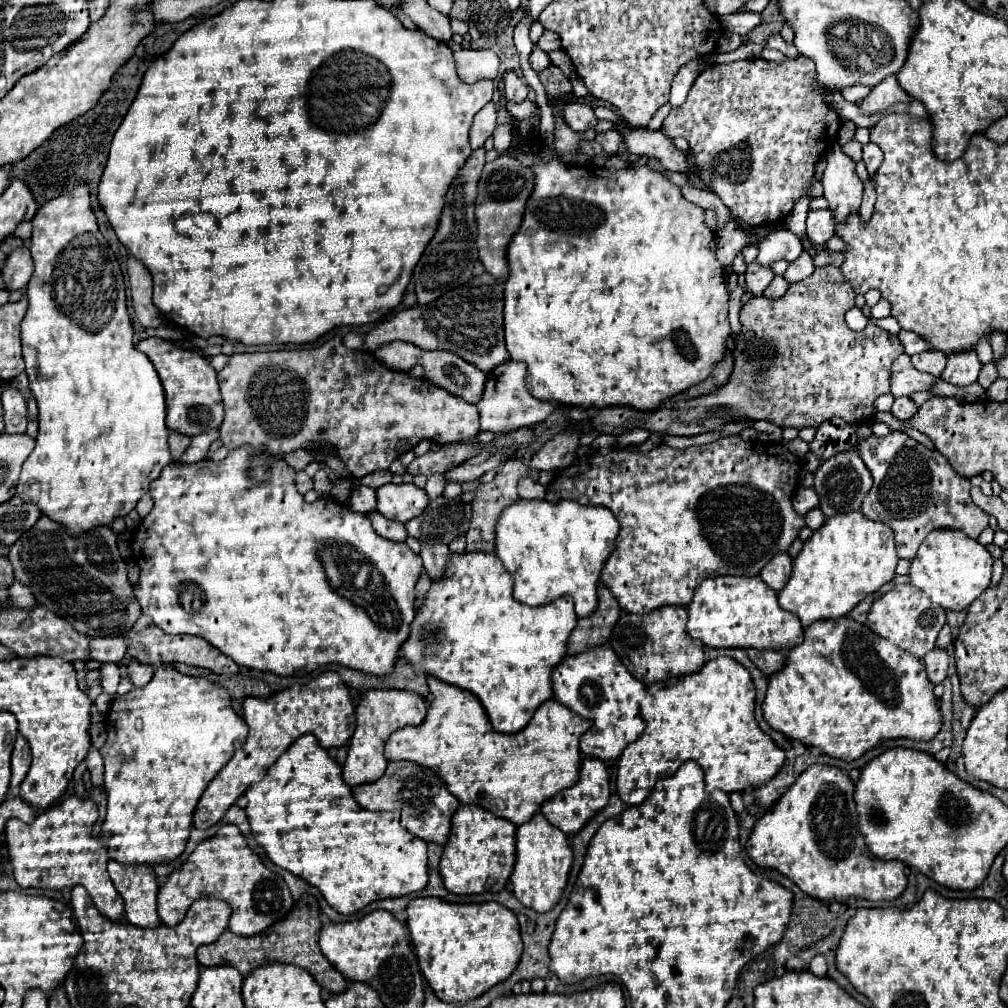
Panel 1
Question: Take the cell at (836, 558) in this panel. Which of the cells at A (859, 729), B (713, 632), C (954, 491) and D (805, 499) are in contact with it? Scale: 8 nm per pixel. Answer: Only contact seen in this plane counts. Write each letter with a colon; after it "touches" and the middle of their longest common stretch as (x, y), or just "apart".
A: touches (825, 618)
B: touches (788, 610)
C: touches (888, 527)
D: apart

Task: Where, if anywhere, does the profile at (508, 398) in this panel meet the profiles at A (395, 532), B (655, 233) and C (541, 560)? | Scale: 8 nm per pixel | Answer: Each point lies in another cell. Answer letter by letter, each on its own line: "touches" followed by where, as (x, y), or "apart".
A: apart
B: touches (526, 386)
C: apart

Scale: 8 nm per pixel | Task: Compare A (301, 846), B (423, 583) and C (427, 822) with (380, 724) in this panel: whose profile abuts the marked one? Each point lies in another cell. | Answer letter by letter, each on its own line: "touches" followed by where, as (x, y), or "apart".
A: touches (343, 779)
B: apart
C: touches (373, 780)

